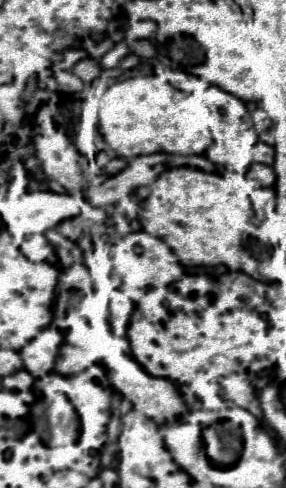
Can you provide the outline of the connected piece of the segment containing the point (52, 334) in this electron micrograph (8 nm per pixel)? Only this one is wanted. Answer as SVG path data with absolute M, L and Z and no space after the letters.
M54 327L40 329L38 335L34 339L30 339L28 345L20 351L22 367L34 375L40 371L52 371L56 351L62 345L62 341L64 341L64 337L58 329L54 329Z

